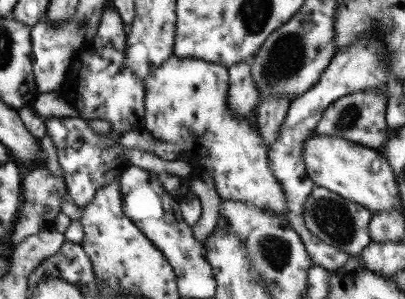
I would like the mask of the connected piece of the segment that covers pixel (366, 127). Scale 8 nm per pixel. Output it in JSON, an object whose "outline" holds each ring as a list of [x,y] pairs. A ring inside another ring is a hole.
{"outline":[[[361,90],[348,94],[342,98],[337,98],[331,102],[321,114],[315,126],[315,134],[320,136],[337,136],[350,142],[355,142],[362,146],[378,151],[383,147],[387,139],[388,126],[385,123],[386,99],[383,96],[385,90]]]}

